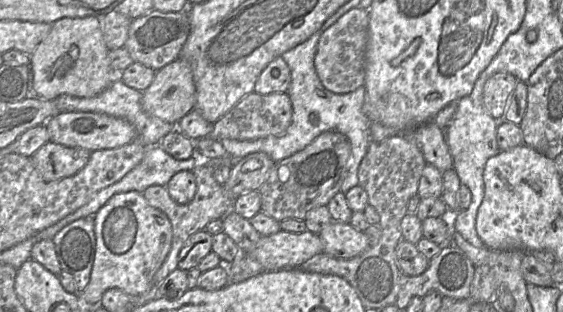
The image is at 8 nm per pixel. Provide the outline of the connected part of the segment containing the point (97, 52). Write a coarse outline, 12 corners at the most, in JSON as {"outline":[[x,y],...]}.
{"outline":[[64,17],[30,56],[29,95],[91,98],[117,75],[101,22]]}

